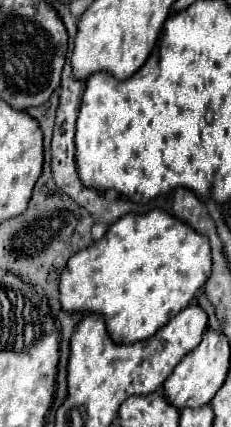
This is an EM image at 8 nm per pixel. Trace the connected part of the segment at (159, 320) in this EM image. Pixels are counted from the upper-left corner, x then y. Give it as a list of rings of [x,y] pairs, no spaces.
[[[164,210],[124,214],[102,240],[76,252],[60,274],[60,306],[64,312],[94,312],[104,318],[118,344],[150,338],[172,316],[188,306],[210,276],[210,242]]]

